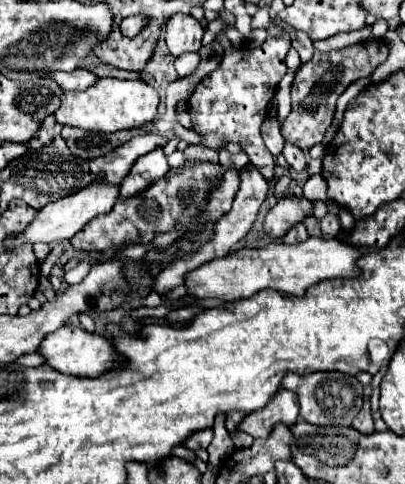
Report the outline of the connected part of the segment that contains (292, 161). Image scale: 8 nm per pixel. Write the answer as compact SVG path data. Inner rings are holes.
M287 142L285 148L283 148L283 156L287 158L287 162L289 162L289 166L291 166L293 170L297 170L297 172L305 170L305 166L307 166L307 158L305 158L303 150L297 148L295 144L289 144L289 142Z

